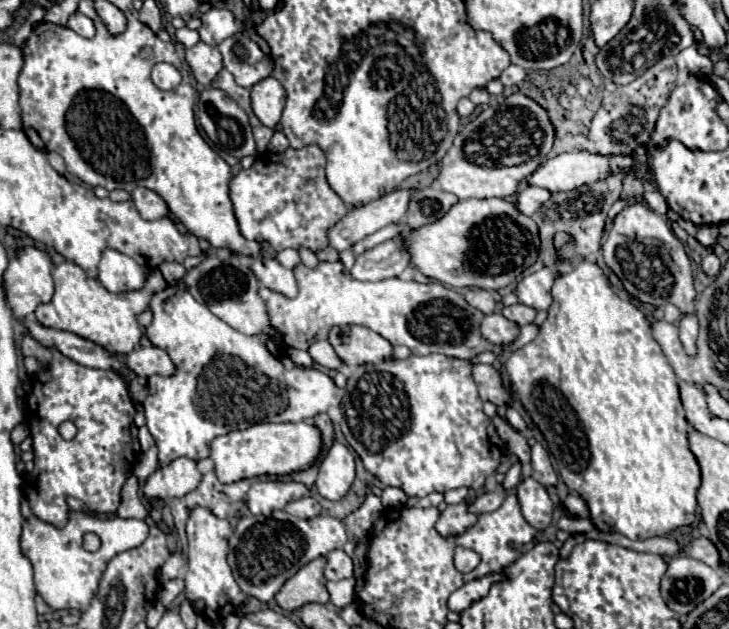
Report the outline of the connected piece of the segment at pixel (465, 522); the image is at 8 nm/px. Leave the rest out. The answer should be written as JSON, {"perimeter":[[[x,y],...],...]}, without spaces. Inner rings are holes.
{"perimeter":[[[457,504],[457,506],[447,506],[437,524],[435,524],[435,530],[443,536],[443,538],[449,538],[449,536],[459,536],[463,534],[467,528],[471,528],[473,524],[477,522],[477,516],[475,514],[469,514],[467,512],[467,504]]]}

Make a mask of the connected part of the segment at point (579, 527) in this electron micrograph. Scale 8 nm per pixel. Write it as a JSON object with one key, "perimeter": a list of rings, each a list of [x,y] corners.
{"perimeter":[[[561,516],[557,526],[569,534],[585,534],[591,530],[591,520],[589,518],[575,518],[575,516]]]}

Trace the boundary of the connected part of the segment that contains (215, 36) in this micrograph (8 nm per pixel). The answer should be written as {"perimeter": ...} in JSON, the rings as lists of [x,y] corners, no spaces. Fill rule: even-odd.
{"perimeter":[[[211,8],[207,14],[201,16],[201,40],[207,42],[209,46],[217,46],[221,40],[237,34],[237,32],[243,32],[245,26],[241,22],[235,20],[235,16],[225,10],[225,8]]]}

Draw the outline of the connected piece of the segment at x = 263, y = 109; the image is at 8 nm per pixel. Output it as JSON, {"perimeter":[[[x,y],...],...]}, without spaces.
{"perimeter":[[[273,76],[263,78],[251,88],[251,106],[255,116],[269,128],[275,128],[281,120],[285,106],[285,90],[281,82]]]}

